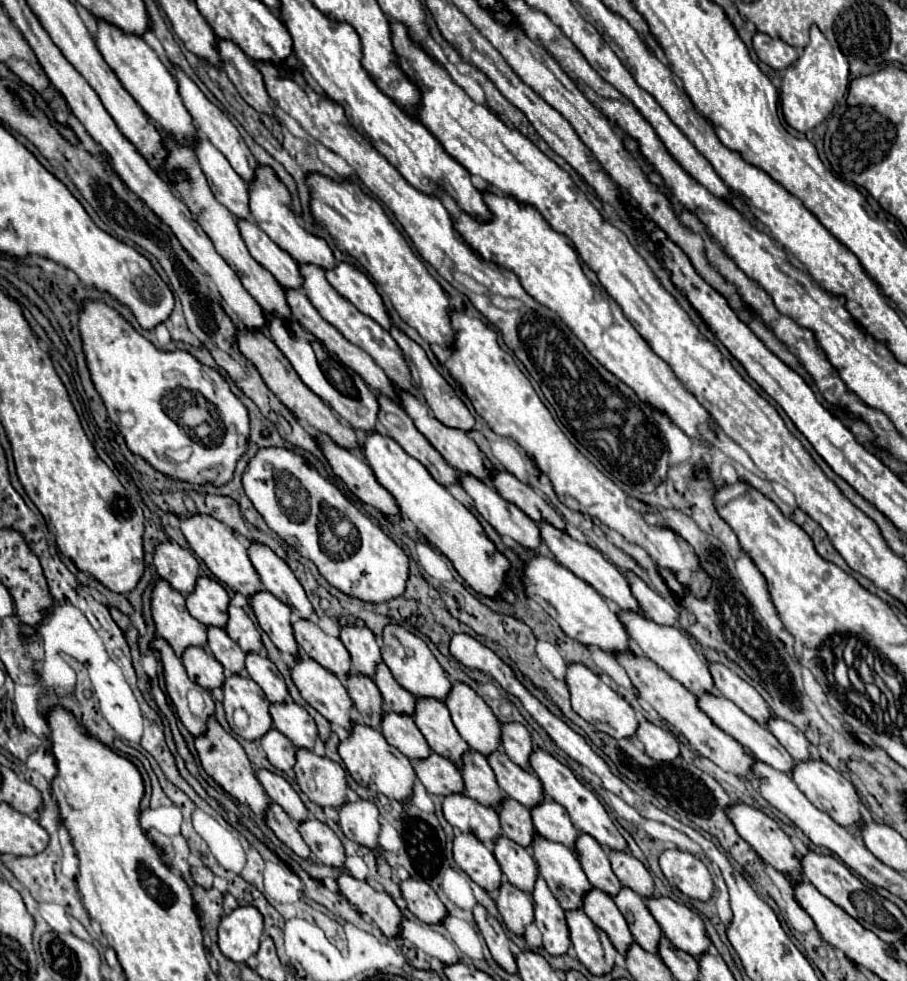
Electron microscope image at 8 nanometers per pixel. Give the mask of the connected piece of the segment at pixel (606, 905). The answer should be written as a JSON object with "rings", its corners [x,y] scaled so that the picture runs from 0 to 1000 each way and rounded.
{"rings":[[[653,907],[653,911],[644,915],[644,930],[662,948],[670,952],[677,966],[690,975],[692,966],[699,962],[699,956],[677,917],[664,907]]]}

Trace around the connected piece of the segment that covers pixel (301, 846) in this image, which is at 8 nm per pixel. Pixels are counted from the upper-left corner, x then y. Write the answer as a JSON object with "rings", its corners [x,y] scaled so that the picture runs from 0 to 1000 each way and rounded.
{"rings":[[[298,820],[295,824],[295,834],[293,834],[295,844],[304,850],[304,854],[315,860],[326,873],[331,875],[342,875],[342,864],[337,862],[337,858],[333,856],[331,848],[329,848],[329,840],[324,840],[318,830],[307,822],[307,820]]]}

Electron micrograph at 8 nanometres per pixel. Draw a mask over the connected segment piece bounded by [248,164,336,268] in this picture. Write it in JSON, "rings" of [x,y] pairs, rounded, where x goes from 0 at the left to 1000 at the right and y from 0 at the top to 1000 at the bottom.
{"rings":[[[284,167],[280,173],[280,183],[273,188],[273,208],[276,208],[276,218],[280,222],[280,226],[311,253],[318,255],[318,259],[322,259],[322,263],[326,267],[348,267],[348,271],[357,273],[357,271],[366,271],[368,259],[362,253],[362,249],[353,243],[346,241],[342,236],[337,236],[329,226],[326,226],[326,218],[322,214],[322,202],[320,196],[315,194],[315,190],[307,183],[304,175],[298,169]]]}

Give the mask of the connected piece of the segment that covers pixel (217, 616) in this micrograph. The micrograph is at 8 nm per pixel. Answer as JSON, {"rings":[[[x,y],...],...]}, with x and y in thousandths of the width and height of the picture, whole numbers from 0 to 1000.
{"rings":[[[229,587],[218,589],[216,601],[205,610],[207,624],[227,640],[247,640],[251,636],[251,616],[254,608],[249,599]]]}

